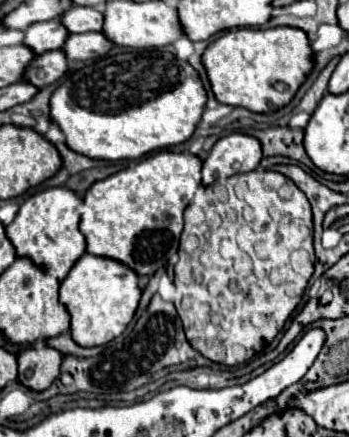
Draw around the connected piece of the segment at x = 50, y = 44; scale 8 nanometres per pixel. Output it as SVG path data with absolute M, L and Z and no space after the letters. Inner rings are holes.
M49 20L49 22L31 24L25 30L25 38L21 44L31 48L35 54L43 54L49 50L59 50L65 38L67 38L67 30L57 20Z

